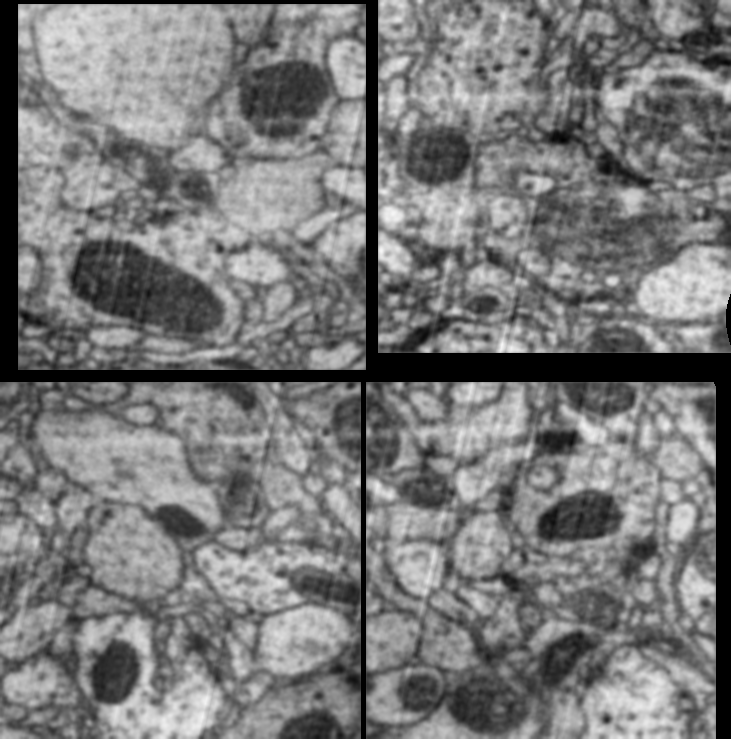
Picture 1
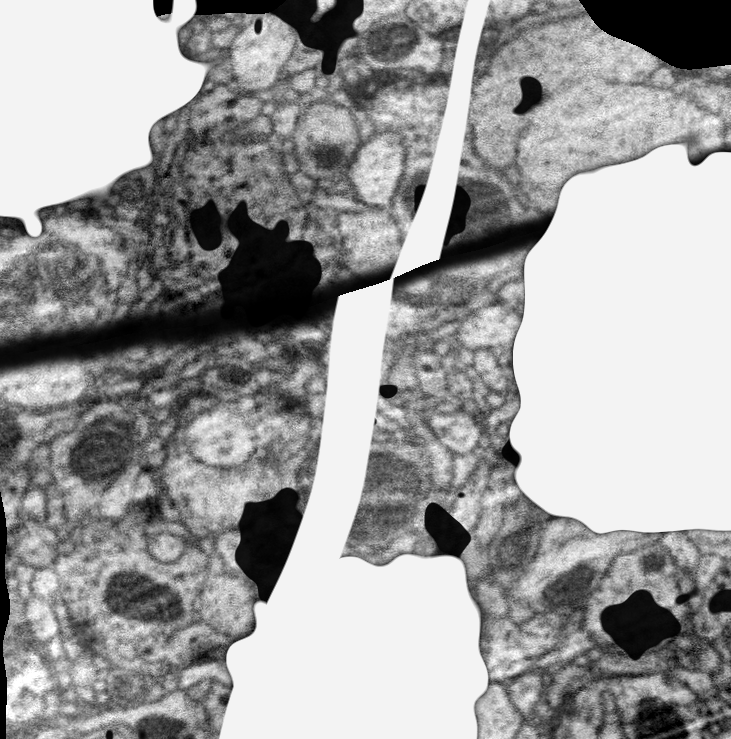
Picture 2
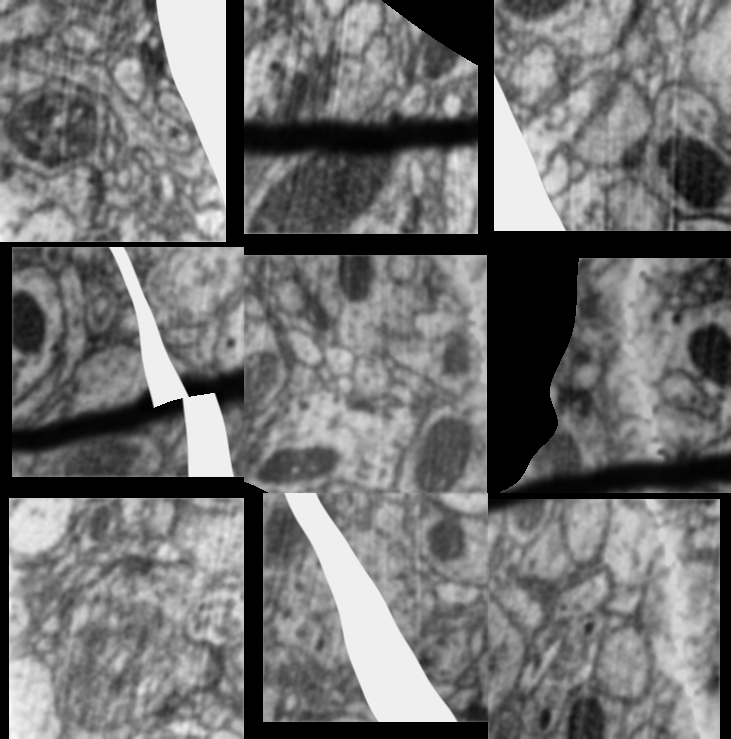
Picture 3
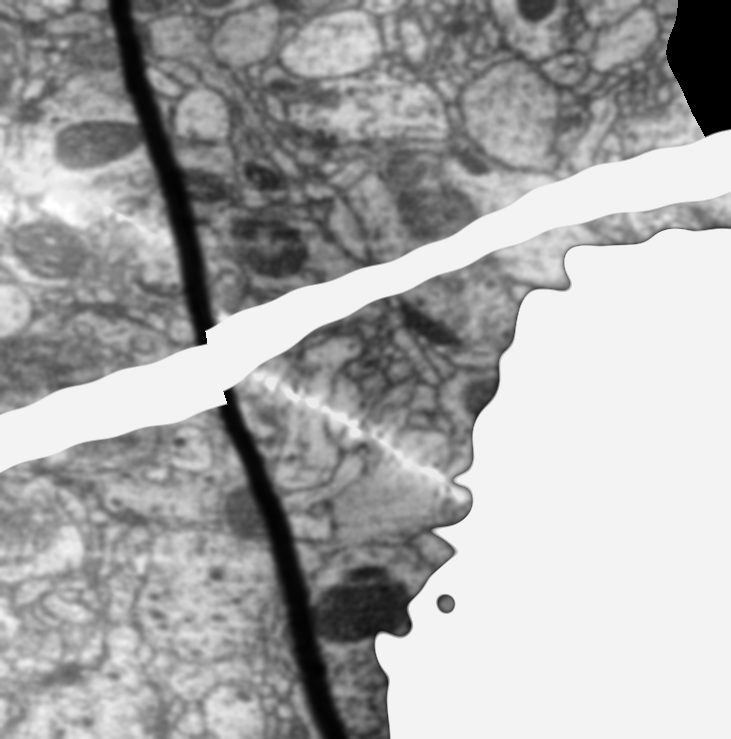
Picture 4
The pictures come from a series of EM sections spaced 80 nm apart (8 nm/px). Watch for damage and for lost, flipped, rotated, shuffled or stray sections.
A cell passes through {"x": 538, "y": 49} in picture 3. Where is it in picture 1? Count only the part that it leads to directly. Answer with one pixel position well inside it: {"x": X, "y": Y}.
{"x": 255, "y": 264}

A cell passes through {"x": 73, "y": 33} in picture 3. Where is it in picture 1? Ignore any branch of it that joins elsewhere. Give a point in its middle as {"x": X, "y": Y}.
{"x": 290, "y": 449}

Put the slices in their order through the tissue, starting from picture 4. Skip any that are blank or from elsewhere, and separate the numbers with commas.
4, 1, 2, 3

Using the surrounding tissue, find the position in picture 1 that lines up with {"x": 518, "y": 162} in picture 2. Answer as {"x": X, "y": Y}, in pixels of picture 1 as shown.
{"x": 232, "y": 50}

